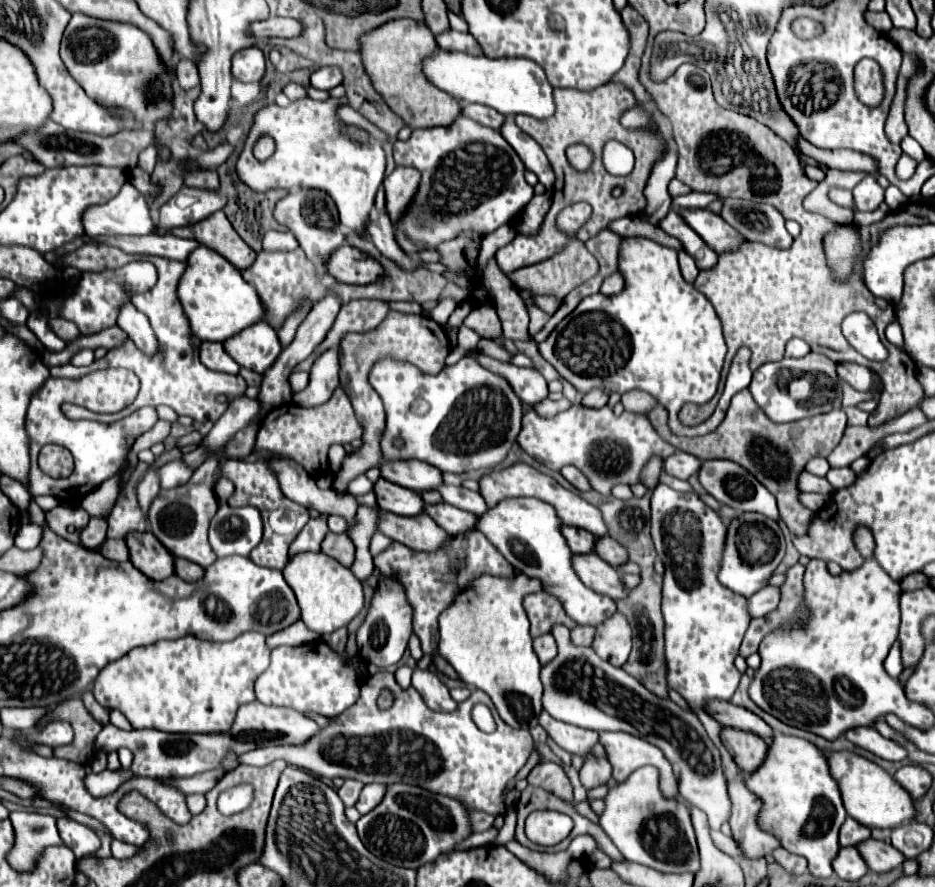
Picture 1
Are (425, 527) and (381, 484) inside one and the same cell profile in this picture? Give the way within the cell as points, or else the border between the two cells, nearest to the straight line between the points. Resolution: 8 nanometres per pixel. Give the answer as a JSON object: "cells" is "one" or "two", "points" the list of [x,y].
{"cells":"two","points":[[373,491],[377,498],[377,505],[382,510],[386,510],[386,512],[394,513],[401,517],[416,517],[418,514],[423,513]]}

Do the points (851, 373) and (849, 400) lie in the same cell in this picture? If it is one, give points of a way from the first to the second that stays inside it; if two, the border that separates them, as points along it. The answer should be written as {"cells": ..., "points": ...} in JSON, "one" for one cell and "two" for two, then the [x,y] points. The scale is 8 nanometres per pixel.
{"cells":"two","points":[[842,383],[850,384],[850,386],[853,386],[856,390],[861,390],[865,392],[874,390]]}

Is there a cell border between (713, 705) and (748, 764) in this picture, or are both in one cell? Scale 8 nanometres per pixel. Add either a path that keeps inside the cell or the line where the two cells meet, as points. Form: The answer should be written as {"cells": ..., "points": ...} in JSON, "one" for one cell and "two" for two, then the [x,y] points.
{"cells":"two","points":[[723,727],[729,726],[733,729],[753,732],[754,734],[758,734],[758,736],[761,736],[763,739],[765,739],[767,743],[769,743]]}

